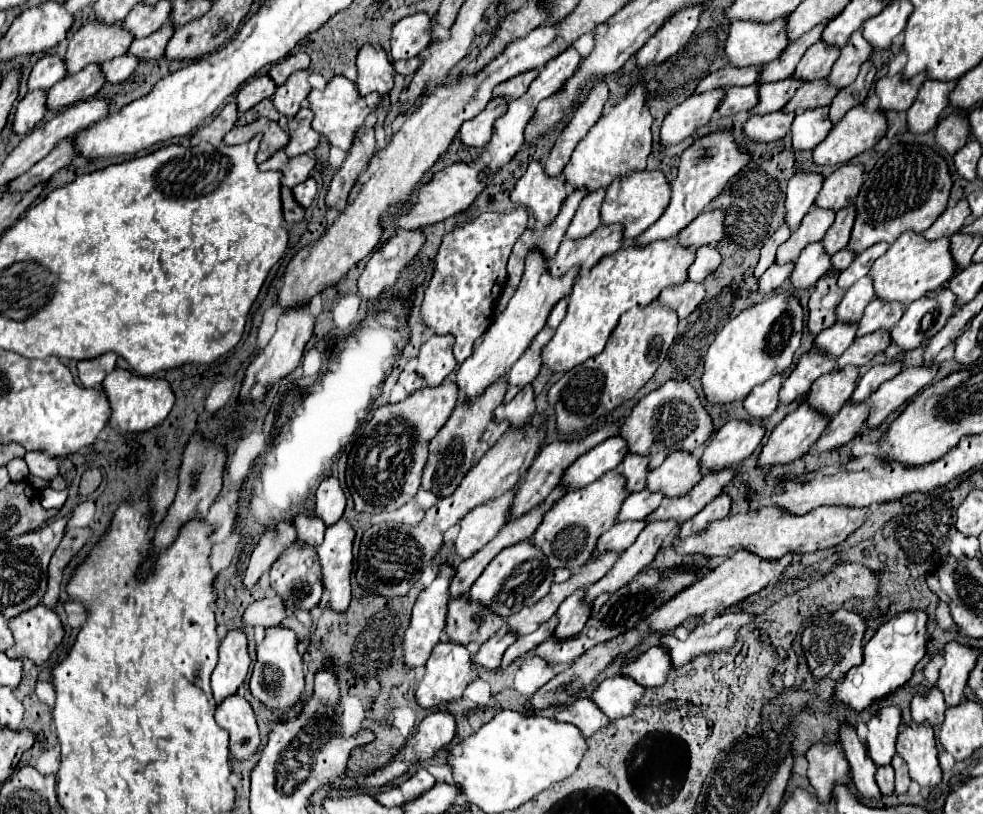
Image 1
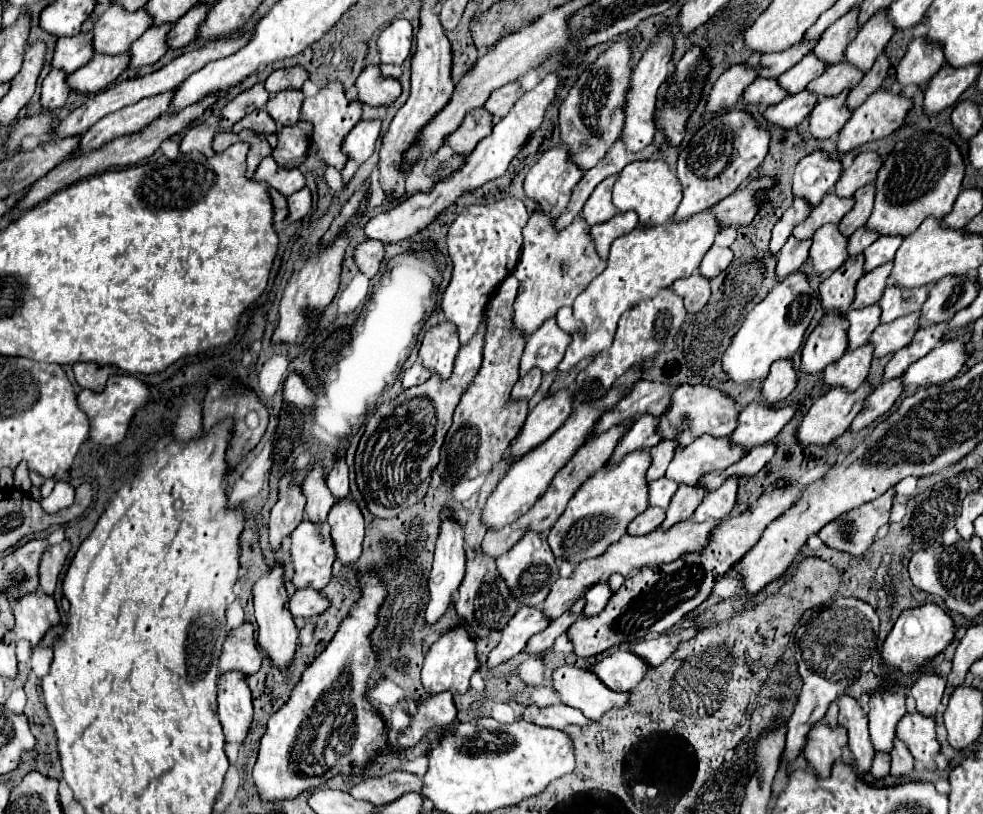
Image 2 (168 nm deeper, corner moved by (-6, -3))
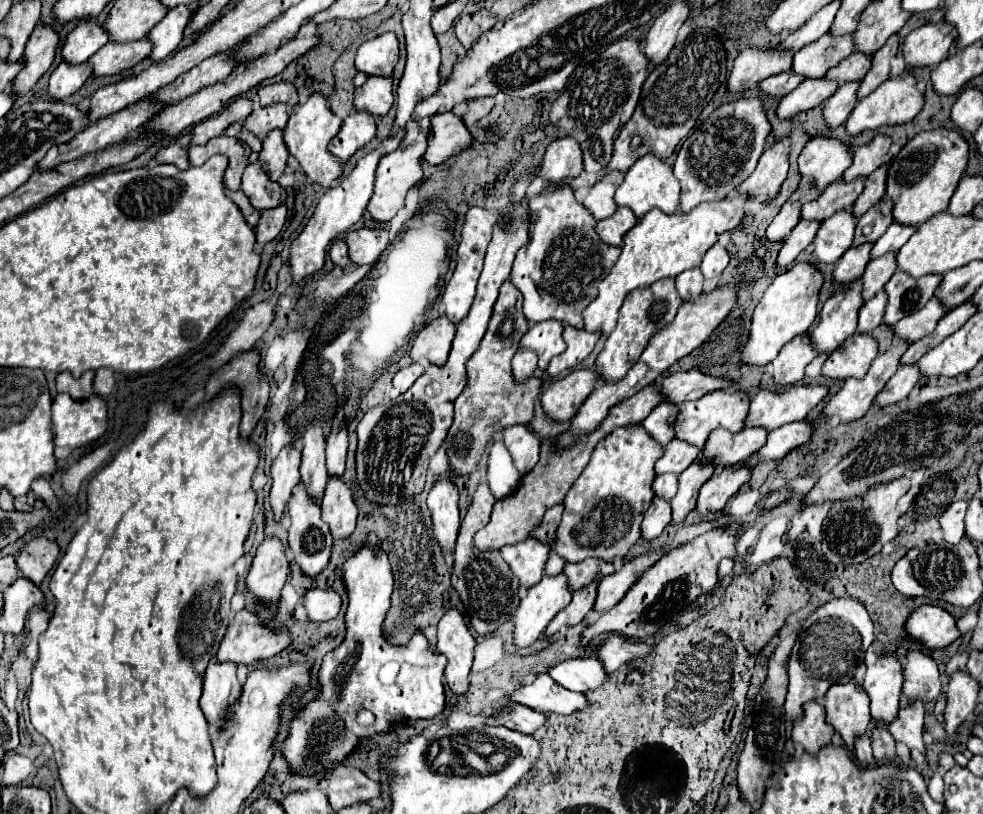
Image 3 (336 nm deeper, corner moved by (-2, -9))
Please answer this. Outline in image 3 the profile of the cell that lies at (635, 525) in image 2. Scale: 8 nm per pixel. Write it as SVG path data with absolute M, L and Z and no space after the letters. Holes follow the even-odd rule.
M654 497L652 505L646 511L644 521L642 521L642 539L644 541L656 539L668 523L670 523L670 503L664 501L664 499Z

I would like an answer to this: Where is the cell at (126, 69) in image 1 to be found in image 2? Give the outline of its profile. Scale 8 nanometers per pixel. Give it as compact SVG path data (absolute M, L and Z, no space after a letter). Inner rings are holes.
M162 25L162 27L150 27L142 37L138 37L132 47L132 67L142 67L142 65L154 65L166 51L166 35L172 29L172 25Z

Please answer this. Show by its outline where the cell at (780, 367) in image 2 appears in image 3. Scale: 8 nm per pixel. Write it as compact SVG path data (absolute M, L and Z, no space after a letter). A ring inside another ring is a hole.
M798 335L796 341L790 341L780 349L778 357L772 361L772 377L776 387L788 387L798 383L804 377L806 365L816 357L808 335Z

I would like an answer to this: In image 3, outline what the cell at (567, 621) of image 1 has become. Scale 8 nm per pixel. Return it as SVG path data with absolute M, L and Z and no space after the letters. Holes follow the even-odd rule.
M662 549L660 551L654 551L650 555L628 559L628 561L624 561L624 565L622 565L620 571L616 571L610 577L602 577L600 583L598 583L594 611L596 613L604 613L604 611L612 609L614 605L618 605L620 599L624 597L624 593L634 583L636 575L642 573L644 569L648 569L656 559L660 559L660 555L662 555Z

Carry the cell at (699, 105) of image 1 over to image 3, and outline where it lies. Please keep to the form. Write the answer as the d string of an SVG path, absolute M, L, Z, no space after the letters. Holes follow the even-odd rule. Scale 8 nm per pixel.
M744 49L736 61L734 69L728 77L728 93L742 93L756 87L766 77L790 71L792 55L790 53L772 53L772 49L756 51Z

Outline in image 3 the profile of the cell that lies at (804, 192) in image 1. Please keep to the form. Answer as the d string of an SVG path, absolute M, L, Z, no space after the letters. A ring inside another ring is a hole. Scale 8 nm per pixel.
M814 137L798 157L800 175L808 177L818 191L838 181L850 163L848 147L830 137Z

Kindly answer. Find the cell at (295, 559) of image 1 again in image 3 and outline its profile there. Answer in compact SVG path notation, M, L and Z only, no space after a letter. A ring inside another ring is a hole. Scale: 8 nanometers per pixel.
M302 483L296 487L296 493L292 495L292 501L288 505L288 515L292 519L292 527L288 531L288 535L290 535L288 543L290 543L290 549L294 551L294 561L298 563L298 567L302 569L304 575L314 579L324 571L324 567L330 561L332 535L328 531L328 525L320 517L320 507L312 505L312 501L308 501L308 493L304 493Z

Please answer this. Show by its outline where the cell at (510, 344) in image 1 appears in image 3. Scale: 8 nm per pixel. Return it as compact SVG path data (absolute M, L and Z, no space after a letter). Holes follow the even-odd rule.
M568 185L532 197L528 211L528 245L516 253L510 273L512 285L524 295L524 315L530 323L558 319L580 329L582 311L596 297L598 283L616 263L620 247L608 247L596 237L594 217L576 203Z

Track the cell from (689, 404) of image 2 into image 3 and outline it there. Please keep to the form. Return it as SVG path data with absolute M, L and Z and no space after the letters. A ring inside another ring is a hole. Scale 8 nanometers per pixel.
M724 389L722 391L712 391L704 397L700 397L700 399L684 403L684 409L678 411L676 421L674 421L674 433L676 433L676 439L686 441L686 443L696 445L696 447L702 447L704 441L708 439L708 435L718 427L728 429L730 433L742 431L746 415L748 415L748 397L746 397L746 393L742 393L742 391L724 391Z

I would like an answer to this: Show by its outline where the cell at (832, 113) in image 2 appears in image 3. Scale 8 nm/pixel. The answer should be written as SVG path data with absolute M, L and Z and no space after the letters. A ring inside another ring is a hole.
M852 81L848 85L840 85L838 91L824 103L824 109L822 109L822 117L828 125L828 129L836 129L840 127L846 117L850 115L850 111L854 109L856 105L856 89L858 89L860 83Z

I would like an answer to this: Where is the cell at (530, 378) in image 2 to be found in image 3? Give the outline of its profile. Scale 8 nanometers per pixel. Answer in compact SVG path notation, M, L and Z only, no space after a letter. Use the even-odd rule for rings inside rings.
M518 351L514 355L514 359L512 359L512 373L514 373L518 383L524 383L530 377L534 377L536 369L538 369L536 353L532 353L532 351Z

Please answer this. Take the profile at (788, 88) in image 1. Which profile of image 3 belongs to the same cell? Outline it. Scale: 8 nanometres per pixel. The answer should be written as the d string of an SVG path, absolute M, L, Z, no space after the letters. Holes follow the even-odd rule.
M826 33L824 37L820 37L820 41L816 41L816 45L810 45L808 49L802 49L794 55L792 73L802 77L824 77L824 73L846 59L852 49L852 37L834 39Z

